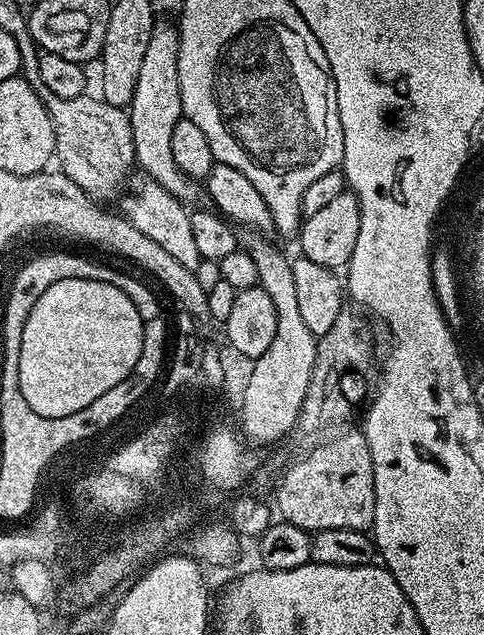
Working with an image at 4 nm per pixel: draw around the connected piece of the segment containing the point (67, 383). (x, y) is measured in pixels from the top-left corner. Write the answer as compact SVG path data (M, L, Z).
M66 280L58 281L58 285L50 285L38 301L34 301L34 309L30 309L30 317L26 317L26 325L22 329L22 345L20 346L20 356L18 357L18 370L20 375L24 375L24 389L22 397L28 395L28 403L36 407L36 411L44 411L44 415L68 415L68 411L76 411L76 407L84 407L88 399L96 399L104 387L112 387L120 375L128 375L134 369L135 362L138 361L142 351L144 321L140 319L138 310L134 307L134 302L122 290L112 284L106 284L101 280Z

